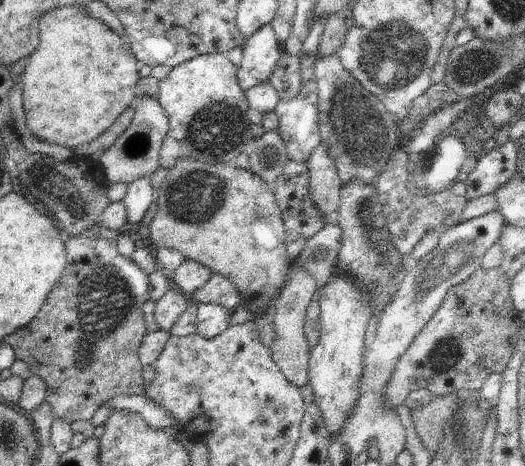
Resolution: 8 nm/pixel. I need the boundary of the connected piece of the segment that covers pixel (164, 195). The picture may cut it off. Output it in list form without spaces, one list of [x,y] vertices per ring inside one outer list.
[[[191,158],[177,160],[177,163],[169,169],[166,180],[163,180],[162,186],[157,190],[154,202],[157,204],[157,211],[152,222],[149,224],[147,230],[144,232],[146,242],[155,251],[166,248],[175,248],[179,250],[187,259],[195,260],[200,264],[206,265],[213,273],[220,273],[222,276],[232,281],[235,289],[241,296],[240,304],[251,312],[253,318],[266,314],[266,319],[269,319],[275,313],[275,304],[281,295],[283,283],[287,282],[288,272],[290,272],[290,262],[287,253],[287,245],[285,242],[285,224],[281,217],[281,210],[275,199],[275,194],[272,187],[265,181],[256,176],[249,169],[241,169],[235,167],[230,163],[216,163],[210,164],[202,161],[197,161]]]

